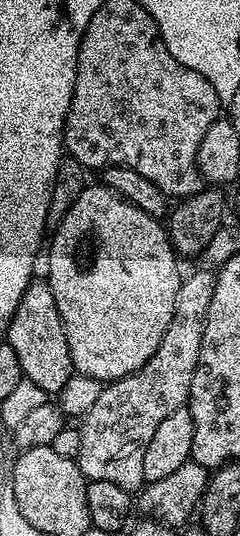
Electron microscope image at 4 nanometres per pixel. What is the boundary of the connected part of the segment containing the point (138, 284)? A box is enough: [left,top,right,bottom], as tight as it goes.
[46,185,182,385]

